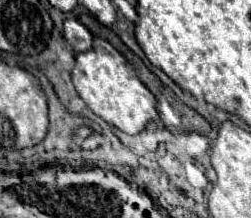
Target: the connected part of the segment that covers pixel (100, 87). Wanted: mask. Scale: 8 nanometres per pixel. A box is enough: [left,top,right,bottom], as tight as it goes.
[71,38,159,134]

